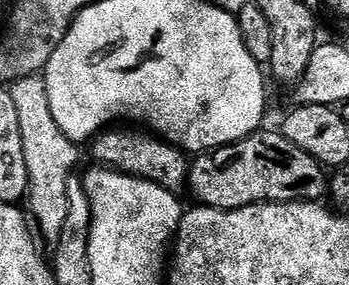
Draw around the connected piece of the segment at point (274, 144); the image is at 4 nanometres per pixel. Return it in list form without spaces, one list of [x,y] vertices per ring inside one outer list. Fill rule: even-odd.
[[[259,129],[244,140],[208,150],[190,162],[188,190],[203,206],[217,210],[248,208],[261,202],[317,202],[328,194],[328,174],[304,148],[296,148],[277,129]]]

